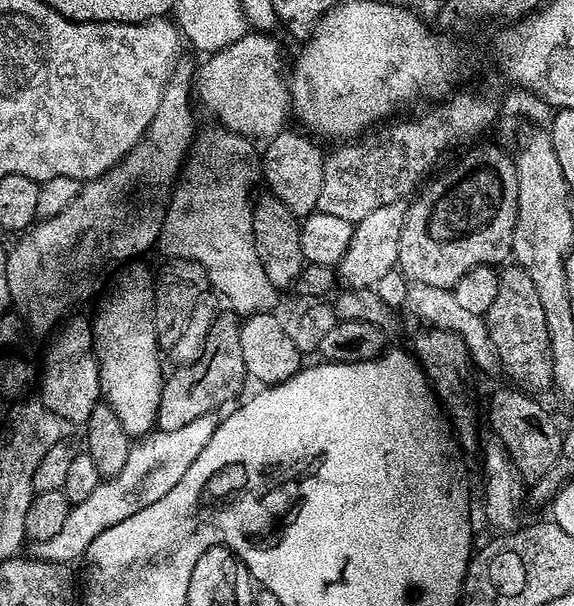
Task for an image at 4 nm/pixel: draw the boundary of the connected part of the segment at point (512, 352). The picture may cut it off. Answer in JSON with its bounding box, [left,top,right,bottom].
[486,267,553,389]

